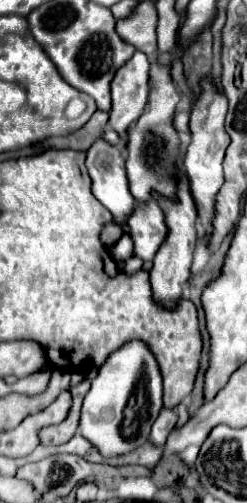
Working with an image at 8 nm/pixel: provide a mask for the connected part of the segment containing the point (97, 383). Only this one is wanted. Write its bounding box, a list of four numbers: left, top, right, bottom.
[79,340,163,458]

